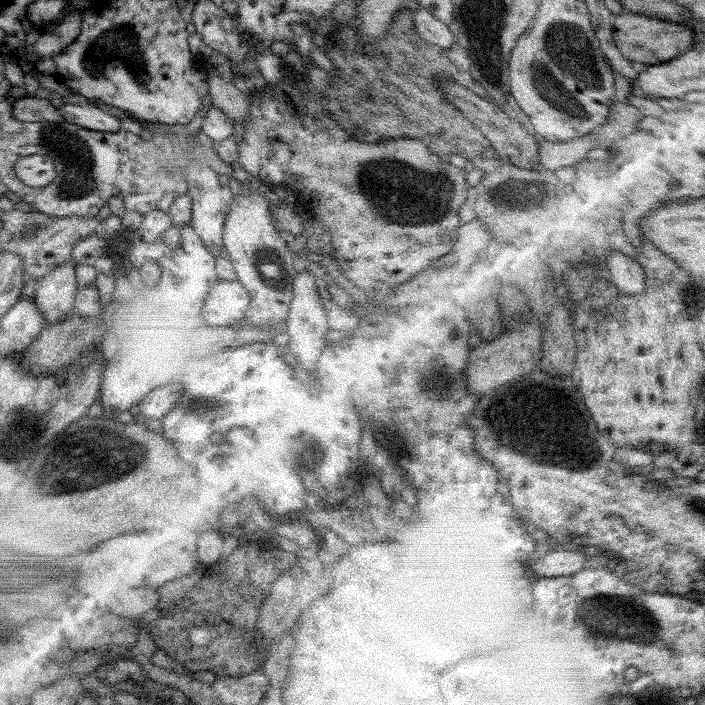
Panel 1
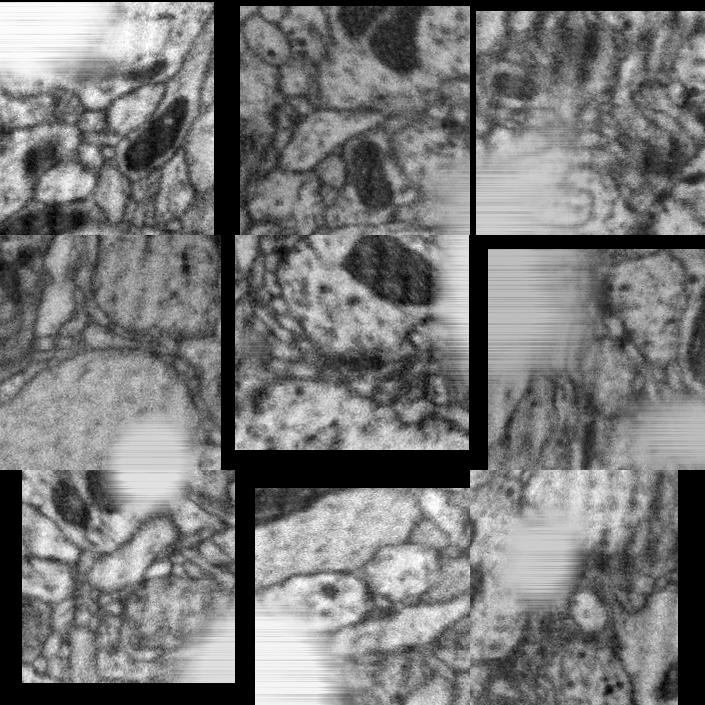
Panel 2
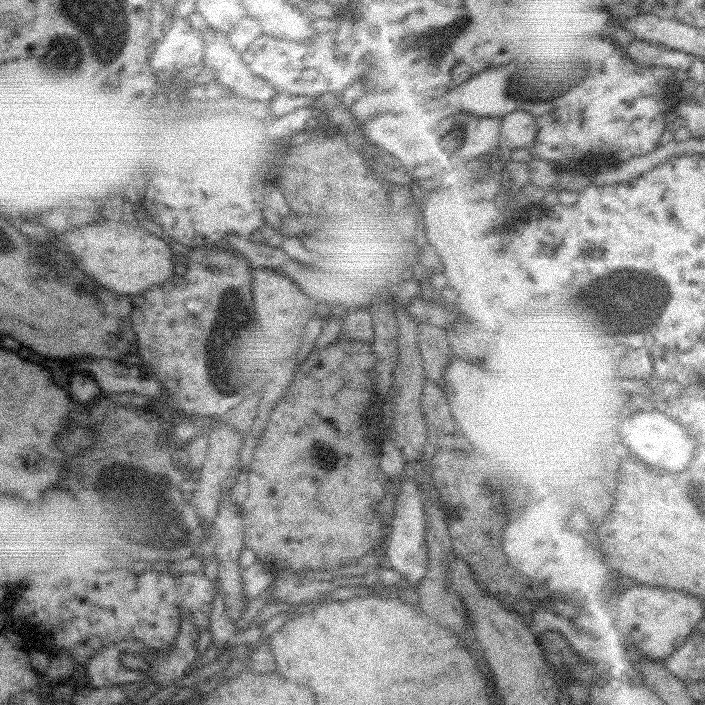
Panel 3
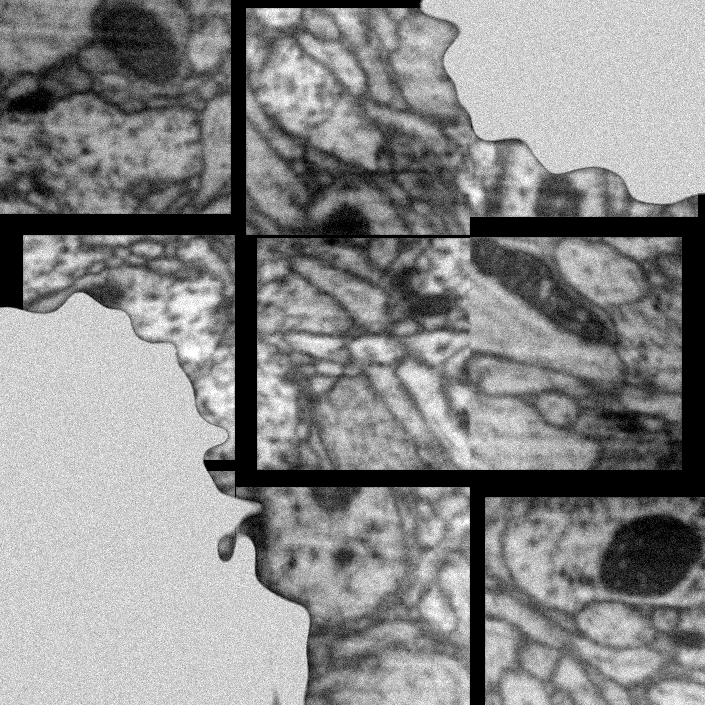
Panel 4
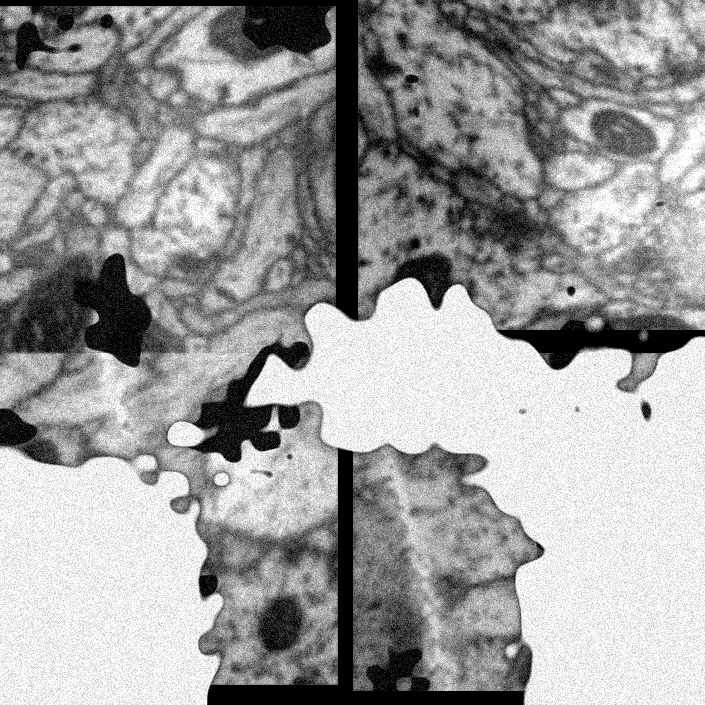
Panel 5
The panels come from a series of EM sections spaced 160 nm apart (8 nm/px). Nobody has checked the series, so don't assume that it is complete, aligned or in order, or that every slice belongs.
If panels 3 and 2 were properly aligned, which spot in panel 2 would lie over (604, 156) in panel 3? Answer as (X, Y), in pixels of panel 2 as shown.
(351, 365)

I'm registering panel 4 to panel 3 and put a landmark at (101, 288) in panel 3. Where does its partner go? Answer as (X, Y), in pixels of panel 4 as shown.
(562, 297)

